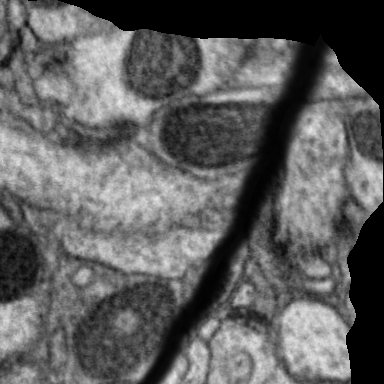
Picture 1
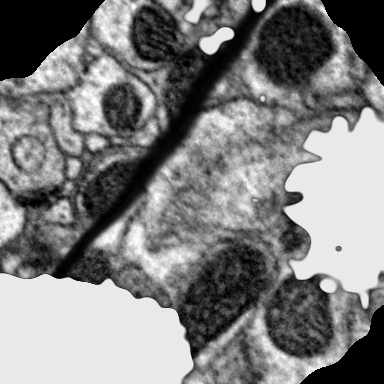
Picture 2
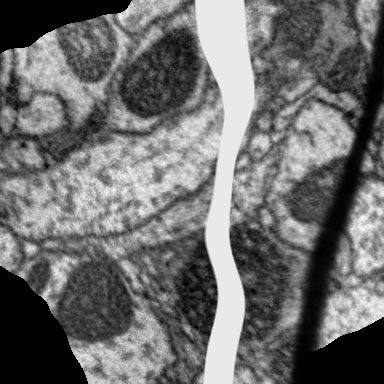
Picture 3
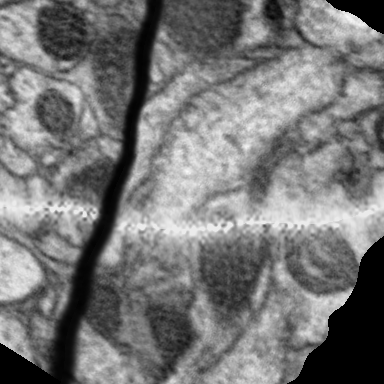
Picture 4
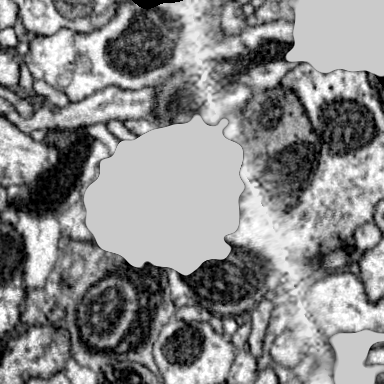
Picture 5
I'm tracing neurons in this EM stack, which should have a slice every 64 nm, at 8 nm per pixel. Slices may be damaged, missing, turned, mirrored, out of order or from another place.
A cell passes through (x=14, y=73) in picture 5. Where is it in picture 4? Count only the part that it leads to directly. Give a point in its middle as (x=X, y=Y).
(x=317, y=166)

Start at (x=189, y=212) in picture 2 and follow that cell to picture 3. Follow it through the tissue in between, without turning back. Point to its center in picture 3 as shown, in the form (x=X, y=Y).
(x=260, y=143)

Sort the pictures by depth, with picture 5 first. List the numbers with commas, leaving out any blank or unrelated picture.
5, 2, 1, 4, 3

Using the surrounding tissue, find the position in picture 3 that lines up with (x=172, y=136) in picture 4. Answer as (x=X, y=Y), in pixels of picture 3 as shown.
(x=157, y=202)

